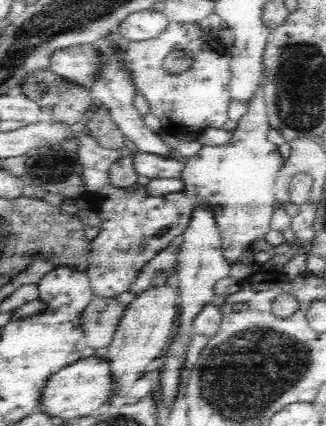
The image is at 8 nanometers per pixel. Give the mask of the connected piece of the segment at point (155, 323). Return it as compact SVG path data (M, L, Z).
M171 281L168 284L168 287L152 287L152 289L146 289L146 291L137 295L136 301L132 301L130 305L127 305L124 317L115 329L115 334L108 345L106 356L112 363L113 385L115 385L117 393L124 395L125 391L130 389L134 381L140 377L140 374L147 369L147 366L156 357L159 357L162 349L170 343L168 339L172 335L172 329L176 329L174 321L177 320L178 316L179 294L177 293L177 287L170 287L172 285Z

